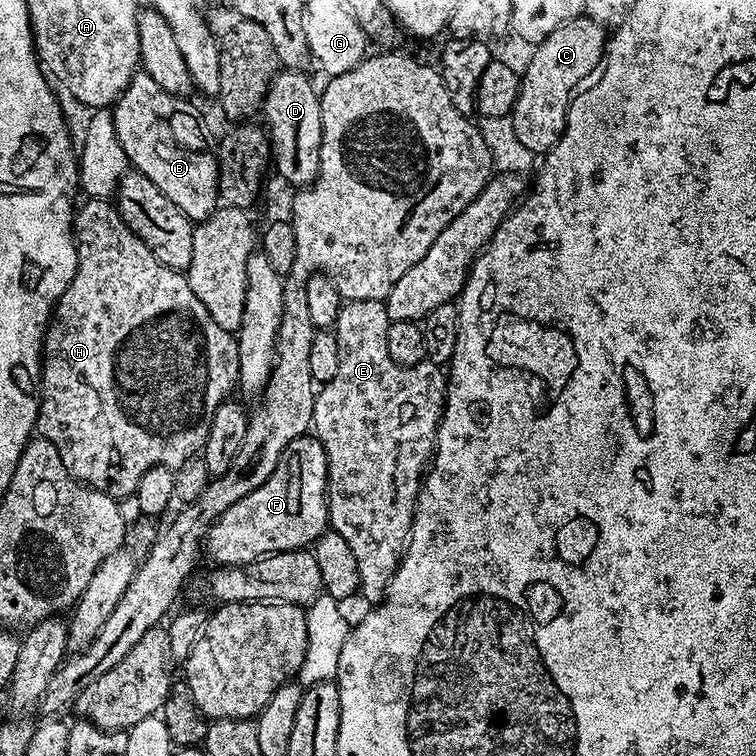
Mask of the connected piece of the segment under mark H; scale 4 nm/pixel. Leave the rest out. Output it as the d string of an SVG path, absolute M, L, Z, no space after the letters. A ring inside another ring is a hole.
M111 199L84 200L85 204L75 209L74 235L76 238L76 273L60 295L56 307L52 309L52 319L46 325L44 343L42 345L42 367L40 369L40 386L38 395L40 409L36 419L35 431L43 439L48 440L54 450L62 458L62 466L70 470L70 474L81 484L96 488L113 498L131 497L135 493L138 482L154 466L161 464L170 469L181 468L188 460L197 459L204 451L207 435L210 432L215 411L221 403L233 394L240 379L240 363L238 362L238 346L233 333L222 330L214 318L210 318L210 310L198 302L198 294L190 290L187 275L183 271L166 266L150 254L148 247L130 230L130 226L120 217L115 203Z

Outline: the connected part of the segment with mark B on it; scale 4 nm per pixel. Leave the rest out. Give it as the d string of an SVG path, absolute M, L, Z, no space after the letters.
M140 70L132 77L111 111L118 142L125 151L129 165L150 178L150 182L154 182L154 186L158 186L158 190L162 190L162 194L166 194L166 198L170 198L170 202L174 202L174 206L178 206L178 210L182 210L182 214L186 214L189 220L199 222L212 215L218 207L218 162L213 141L212 144L208 141L208 136L200 125L200 112L190 101L191 99L175 96L160 88L158 82L150 78L150 74Z

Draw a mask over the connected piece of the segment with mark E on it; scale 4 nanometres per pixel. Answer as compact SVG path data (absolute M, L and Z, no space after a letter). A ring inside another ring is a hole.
M350 300L341 303L334 329L338 342L338 374L334 374L334 378L330 378L330 382L316 392L316 401L312 411L314 435L322 442L328 463L328 523L332 530L342 534L342 538L350 542L350 550L354 550L354 559L358 561L360 592L366 599L372 600L368 602L383 600L388 584L392 581L392 575L396 573L396 567L400 565L400 560L404 557L408 536L412 533L412 519L416 513L416 500L420 496L420 485L426 475L432 453L436 450L436 431L444 413L444 399L448 397L448 378L441 365L431 364L426 358L421 364L402 366L394 362L394 358L390 358L390 350L386 350L386 330L389 323L388 311L383 300Z

